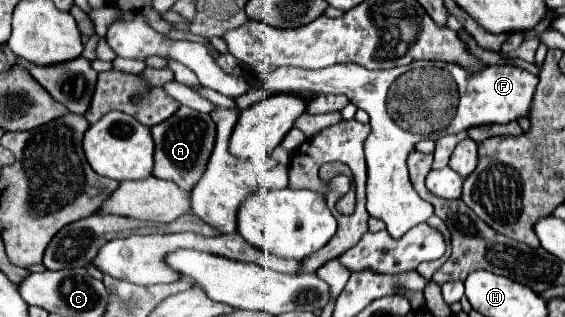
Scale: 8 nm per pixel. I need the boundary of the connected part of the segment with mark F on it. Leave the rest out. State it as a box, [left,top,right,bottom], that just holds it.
[245,61,539,239]

